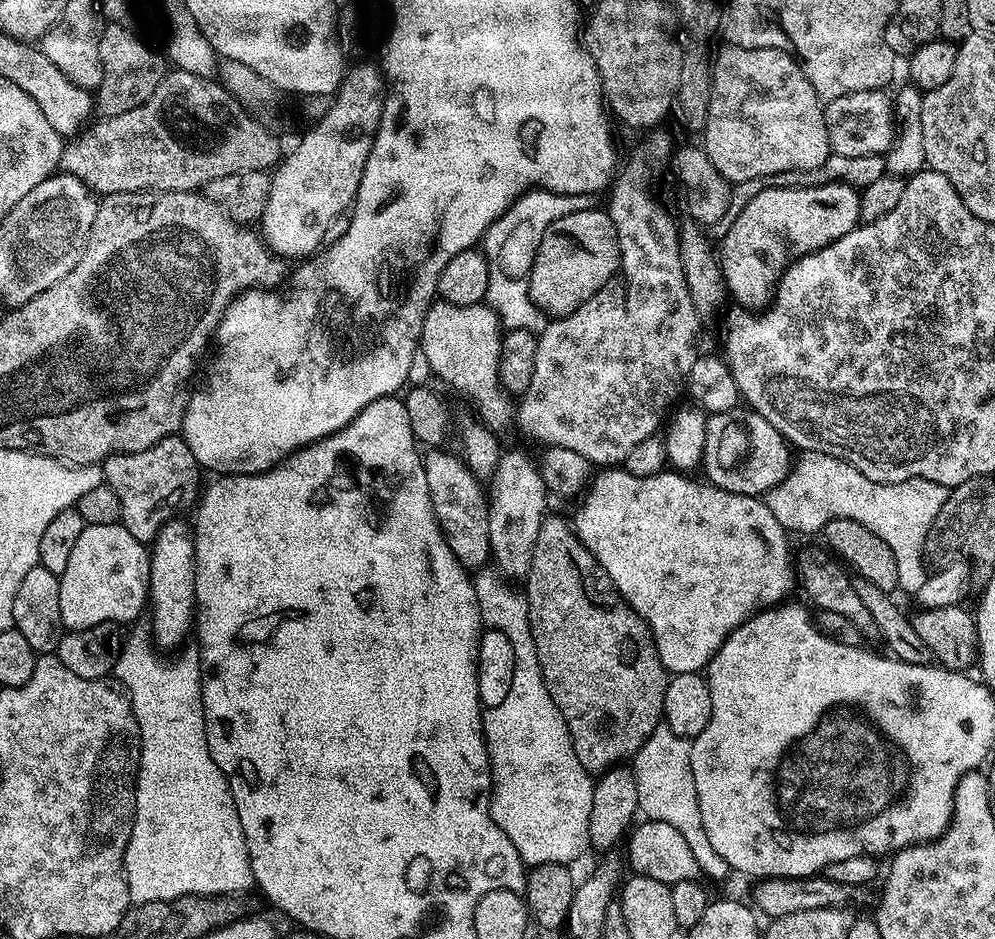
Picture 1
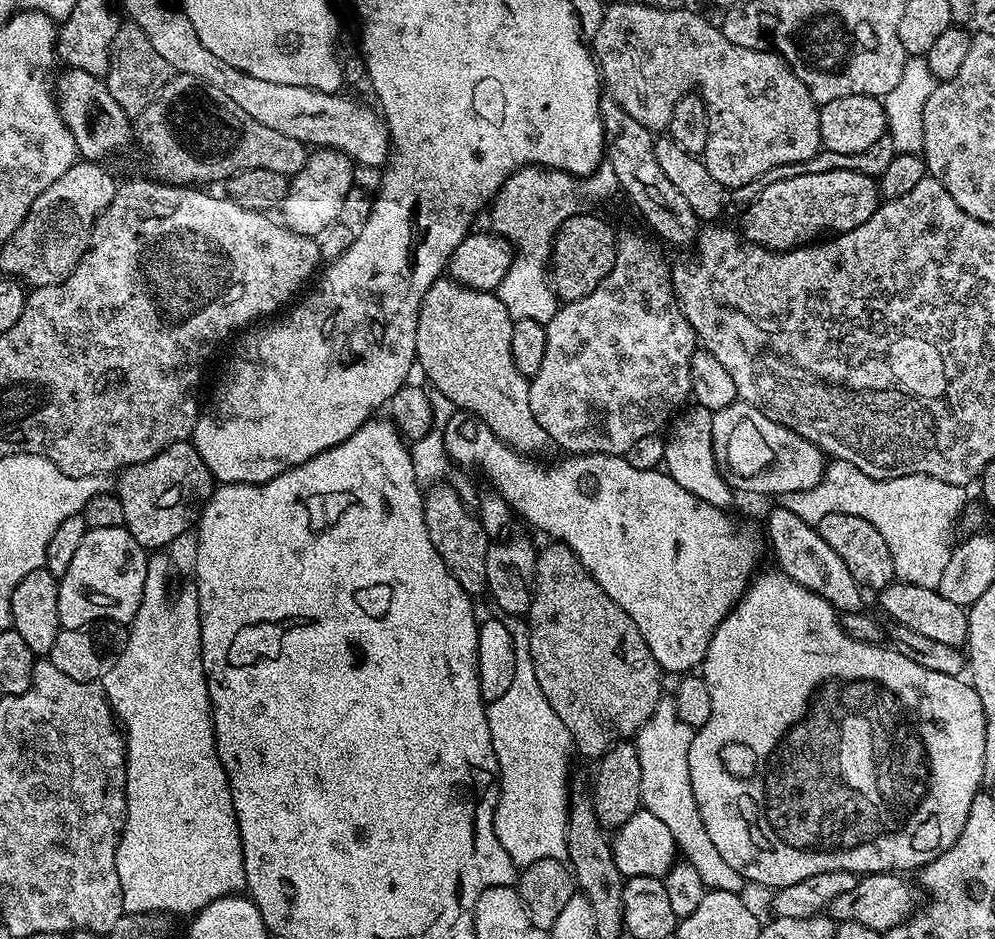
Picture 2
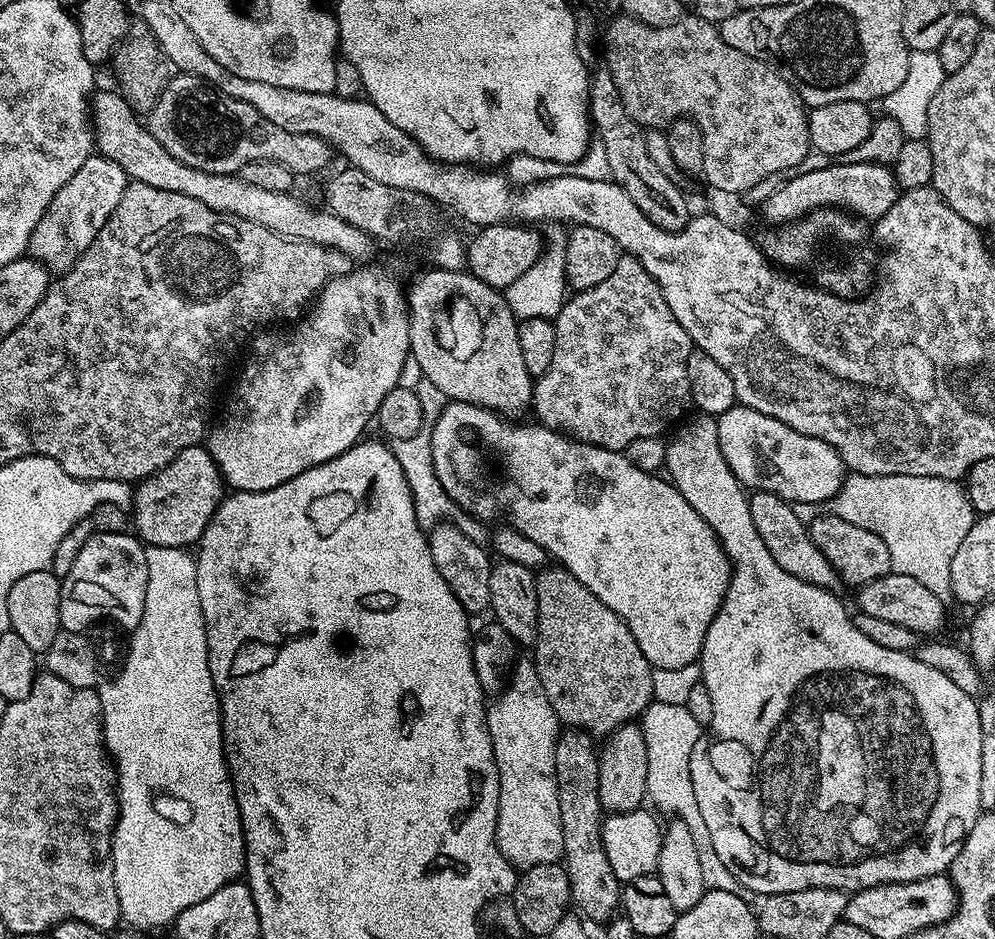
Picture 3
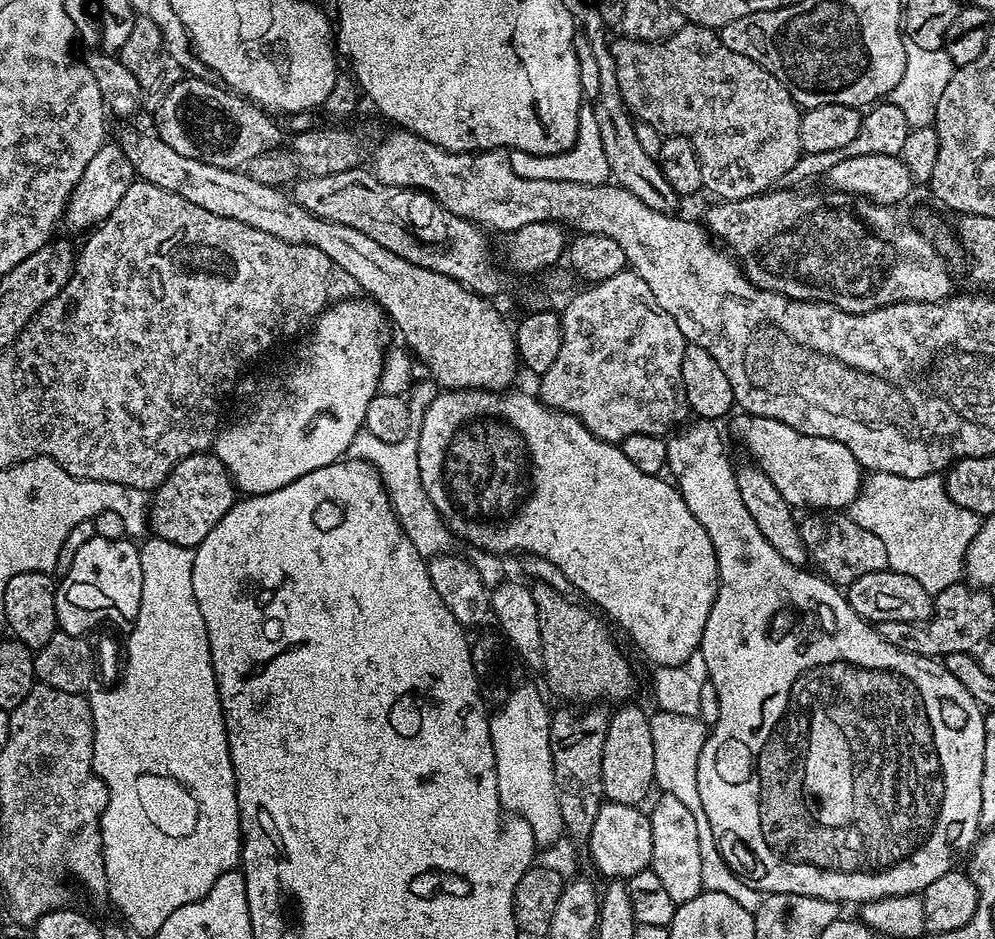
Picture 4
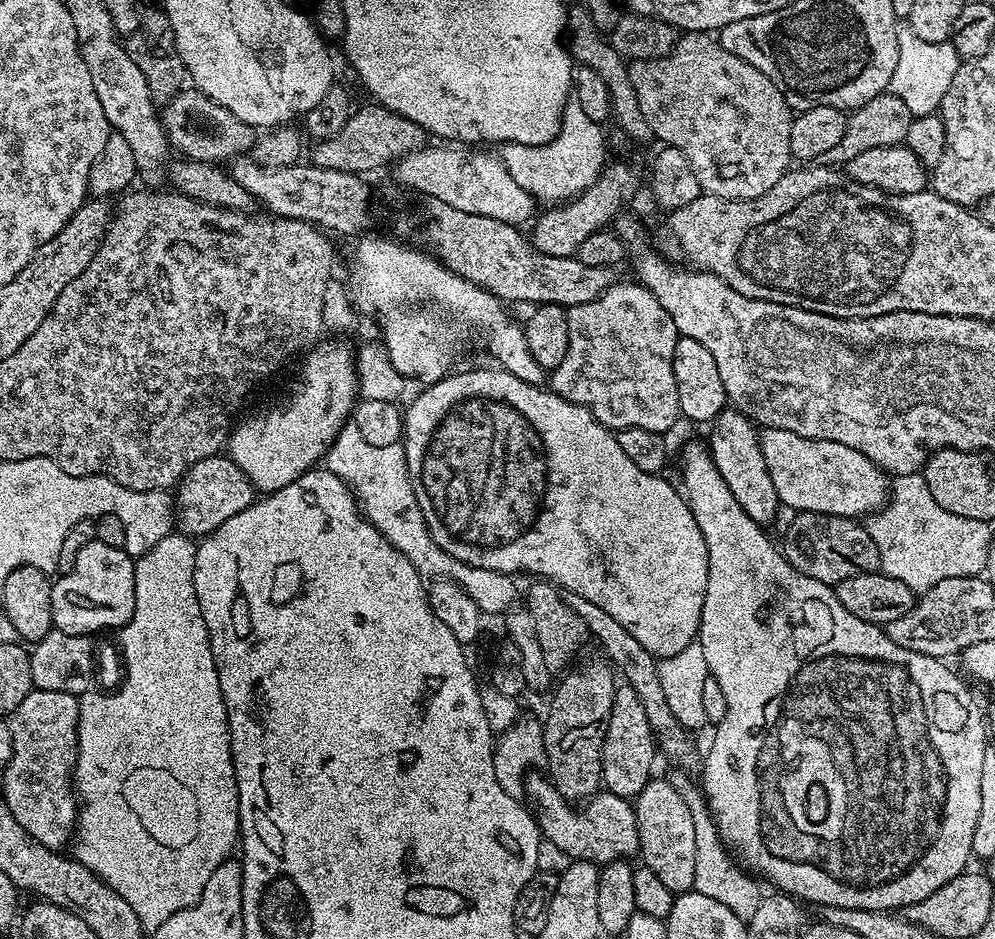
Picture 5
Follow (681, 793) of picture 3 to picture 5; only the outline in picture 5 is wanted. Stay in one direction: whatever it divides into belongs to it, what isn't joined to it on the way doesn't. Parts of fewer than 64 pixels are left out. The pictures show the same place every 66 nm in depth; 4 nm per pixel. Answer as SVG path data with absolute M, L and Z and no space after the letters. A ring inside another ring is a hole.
M701 791L684 792L684 801L686 806L690 806L690 818L694 818L694 838L696 839L696 849L694 850L694 889L695 891L706 894L706 898L714 898L714 902L722 902L722 906L730 906L738 918L746 922L757 910L761 899L762 891L747 876L749 873L743 867L739 868L731 860L729 849L720 834L716 830L716 822L711 812L708 810L706 798Z

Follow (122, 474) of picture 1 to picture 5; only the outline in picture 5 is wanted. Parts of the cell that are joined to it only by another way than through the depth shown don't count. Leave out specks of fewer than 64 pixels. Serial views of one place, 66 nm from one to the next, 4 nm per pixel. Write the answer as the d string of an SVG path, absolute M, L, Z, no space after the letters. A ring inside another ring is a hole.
M227 454L211 456L198 462L180 479L174 492L174 516L183 535L193 538L209 536L226 518L242 514L257 499L257 489L252 487L250 478L238 470L238 466Z

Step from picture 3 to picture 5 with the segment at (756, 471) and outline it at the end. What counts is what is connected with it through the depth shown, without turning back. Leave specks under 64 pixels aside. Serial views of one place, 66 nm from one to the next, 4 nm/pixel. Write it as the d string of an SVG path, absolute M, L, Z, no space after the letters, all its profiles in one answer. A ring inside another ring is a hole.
M764 428L760 432L760 449L785 509L864 518L883 509L889 499L890 480L884 469L870 462L866 454L842 446L842 442L811 440L790 430Z

